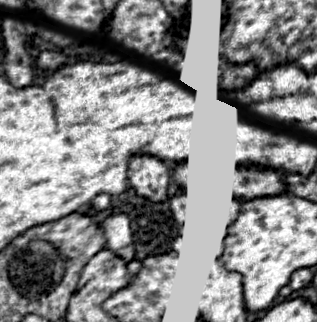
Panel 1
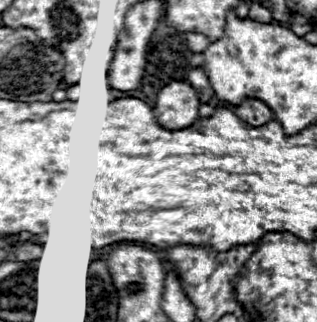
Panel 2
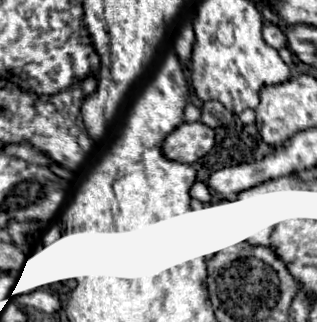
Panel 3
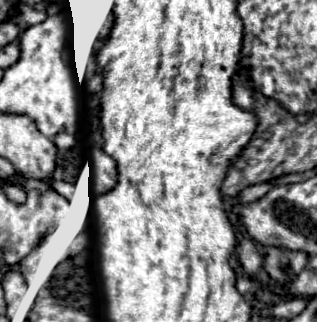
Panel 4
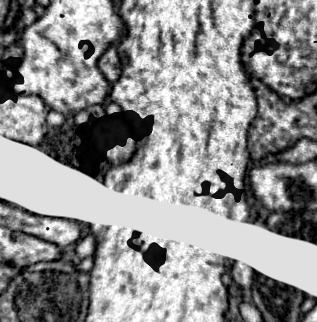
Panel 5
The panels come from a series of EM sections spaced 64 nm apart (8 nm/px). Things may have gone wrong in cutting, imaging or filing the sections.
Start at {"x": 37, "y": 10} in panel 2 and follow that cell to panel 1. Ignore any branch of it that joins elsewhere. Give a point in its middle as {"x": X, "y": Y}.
{"x": 101, "y": 278}

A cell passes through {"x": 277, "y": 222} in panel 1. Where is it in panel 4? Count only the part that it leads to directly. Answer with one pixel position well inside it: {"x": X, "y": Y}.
{"x": 59, "y": 99}

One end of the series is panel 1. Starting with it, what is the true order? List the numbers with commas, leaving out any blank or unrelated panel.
1, 4, 3, 5, 2

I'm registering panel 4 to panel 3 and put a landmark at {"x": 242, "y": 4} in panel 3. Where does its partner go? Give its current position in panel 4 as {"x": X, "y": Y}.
{"x": 45, "y": 26}

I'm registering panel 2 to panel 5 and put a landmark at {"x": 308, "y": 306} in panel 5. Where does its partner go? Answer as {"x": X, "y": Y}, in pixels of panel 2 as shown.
{"x": 15, "y": 319}

